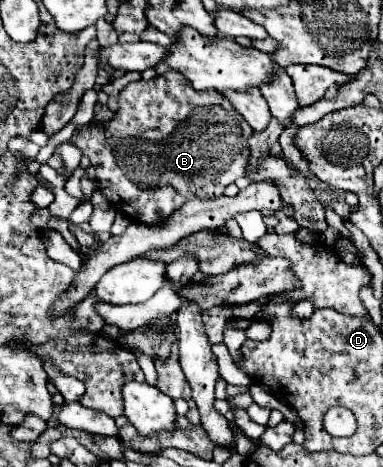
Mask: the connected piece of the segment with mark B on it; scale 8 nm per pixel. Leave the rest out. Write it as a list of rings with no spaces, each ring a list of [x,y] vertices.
[[[174,70],[148,82],[138,80],[128,84],[120,92],[118,114],[104,126],[92,126],[80,126],[74,132],[72,142],[90,156],[96,168],[98,190],[112,202],[112,206],[146,226],[162,224],[188,200],[220,198],[228,184],[246,174],[250,156],[248,140],[252,136],[252,128],[238,112],[234,112],[230,100],[226,100],[226,96],[222,96],[218,90],[198,92],[192,88],[190,80]]]

